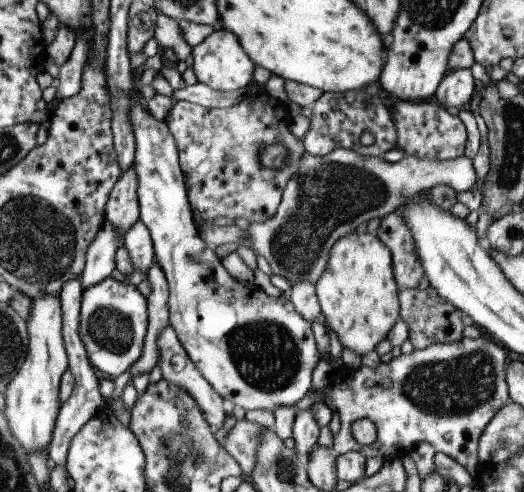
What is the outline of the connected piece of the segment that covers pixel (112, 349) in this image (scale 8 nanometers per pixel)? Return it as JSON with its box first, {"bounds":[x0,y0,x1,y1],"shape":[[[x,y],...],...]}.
{"bounds":[77,276,146,379],"shape":[[[108,276],[82,291],[77,331],[87,362],[98,376],[115,379],[127,370],[142,353],[146,329],[146,299],[131,283]]]}

